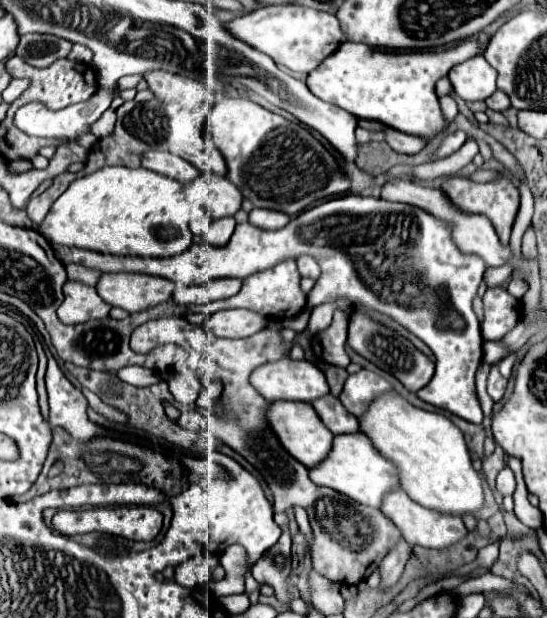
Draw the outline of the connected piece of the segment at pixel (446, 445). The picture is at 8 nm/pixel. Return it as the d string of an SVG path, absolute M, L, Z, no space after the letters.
M391 390L379 394L359 416L359 432L371 440L383 458L397 466L399 486L417 504L459 516L473 514L483 506L481 480L471 464L465 438L447 416L415 408Z

